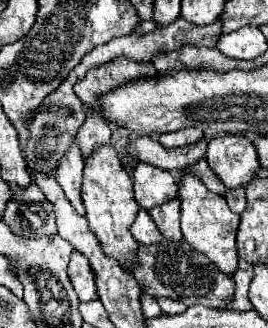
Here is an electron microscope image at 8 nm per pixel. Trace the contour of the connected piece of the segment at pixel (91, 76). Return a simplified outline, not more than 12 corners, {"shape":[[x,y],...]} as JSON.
{"shape":[[118,57],[90,69],[74,87],[84,105],[140,77],[156,77],[152,63]]}

